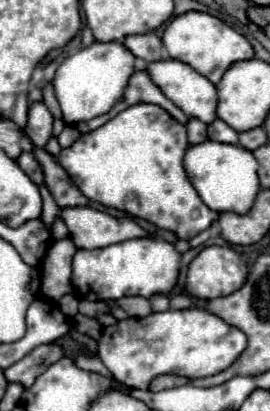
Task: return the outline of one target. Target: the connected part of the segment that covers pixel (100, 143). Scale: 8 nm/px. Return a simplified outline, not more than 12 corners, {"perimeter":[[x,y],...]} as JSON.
{"perimeter":[[136,104],[60,152],[88,200],[190,240],[184,124]]}

